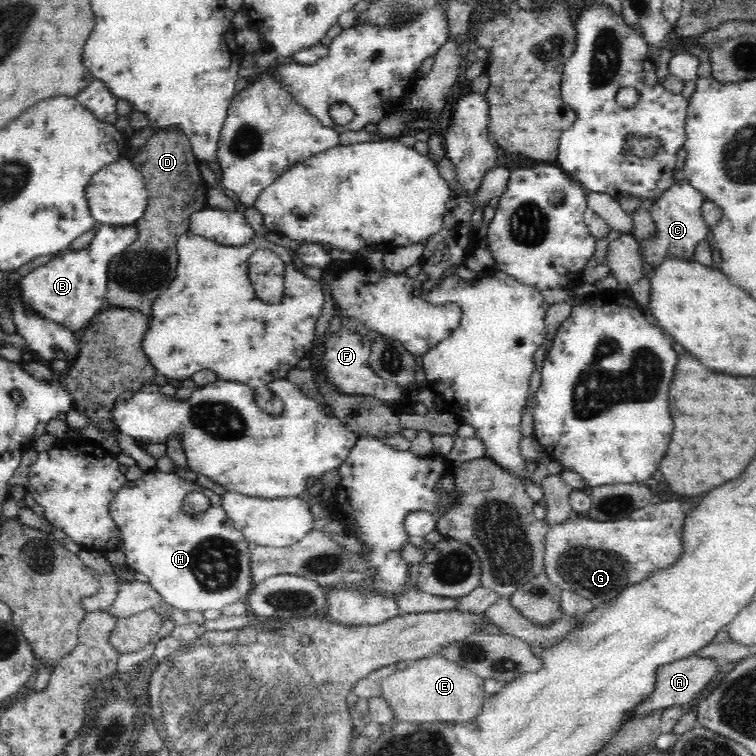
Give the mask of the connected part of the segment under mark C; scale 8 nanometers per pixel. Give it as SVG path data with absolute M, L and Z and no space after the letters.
M688 179L674 181L662 196L653 201L649 212L652 221L656 223L656 234L651 239L644 239L639 244L640 254L650 266L660 266L671 255L682 260L691 260L696 246L708 236L711 228L706 225L702 215L702 205L705 203L704 195Z

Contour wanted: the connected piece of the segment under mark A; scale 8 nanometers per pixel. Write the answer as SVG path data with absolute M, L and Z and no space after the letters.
M692 656L658 666L655 674L656 686L653 690L654 692L644 702L640 702L640 706L634 708L629 720L642 718L642 716L648 716L652 712L664 710L675 705L694 704L694 698L718 674L720 664L721 661L714 658Z

